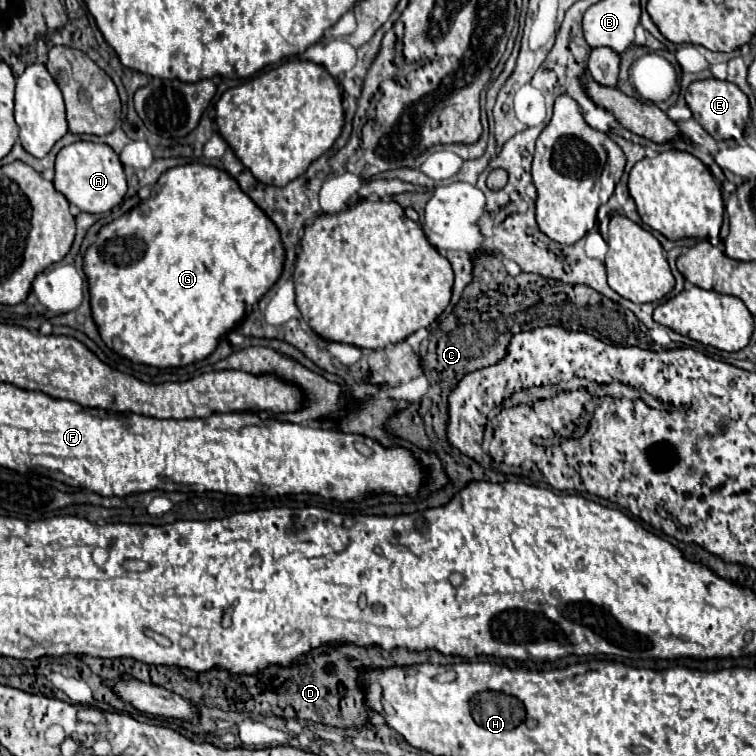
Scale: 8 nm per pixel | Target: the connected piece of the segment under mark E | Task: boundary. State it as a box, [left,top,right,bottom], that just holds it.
[685,78,749,140]

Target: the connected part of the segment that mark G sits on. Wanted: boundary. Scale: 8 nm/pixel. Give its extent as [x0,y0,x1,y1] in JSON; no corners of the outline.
[83,164,285,368]

